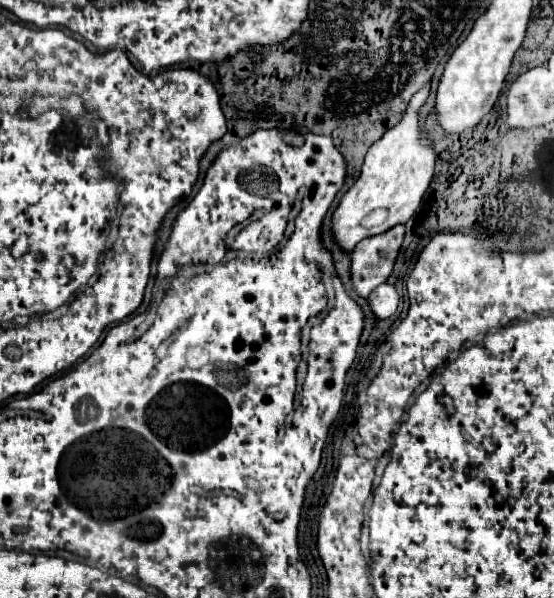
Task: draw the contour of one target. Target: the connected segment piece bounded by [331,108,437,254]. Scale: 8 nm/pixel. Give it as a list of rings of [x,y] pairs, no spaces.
[[[407,108],[403,120],[369,148],[357,182],[343,194],[335,208],[331,216],[333,242],[349,254],[363,238],[383,234],[397,224],[405,224],[415,214],[433,180],[435,160],[437,156],[433,148],[421,140],[417,112],[409,112]]]

